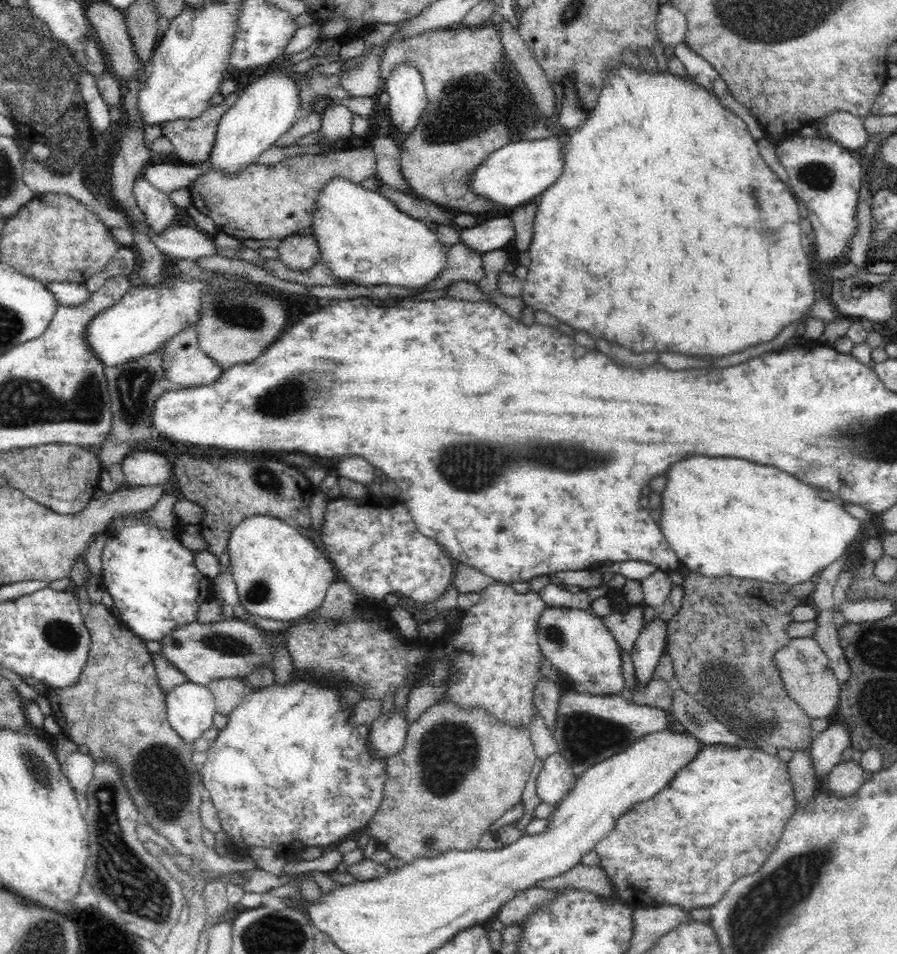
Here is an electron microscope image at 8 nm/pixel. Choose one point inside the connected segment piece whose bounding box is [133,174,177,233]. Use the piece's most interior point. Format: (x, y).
(159, 211)

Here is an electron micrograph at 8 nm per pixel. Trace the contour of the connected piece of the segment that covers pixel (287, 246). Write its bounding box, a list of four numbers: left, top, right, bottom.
[277,234,320,275]

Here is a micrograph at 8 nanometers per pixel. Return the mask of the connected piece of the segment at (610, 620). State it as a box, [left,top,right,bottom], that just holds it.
[600,601,645,654]

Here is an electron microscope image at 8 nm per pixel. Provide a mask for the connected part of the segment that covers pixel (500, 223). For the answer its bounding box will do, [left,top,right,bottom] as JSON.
[458,217,514,253]

